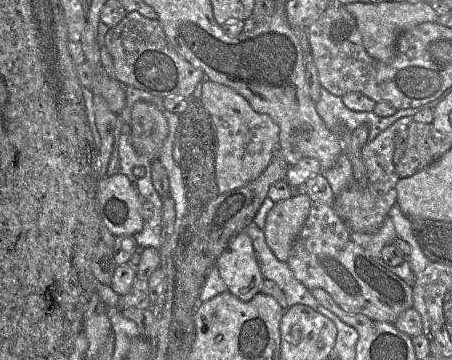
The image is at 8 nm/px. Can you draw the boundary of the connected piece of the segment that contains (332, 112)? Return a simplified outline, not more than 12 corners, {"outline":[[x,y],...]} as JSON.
{"outline":[[322,86],[318,115],[340,139],[369,126],[374,140],[398,119],[413,116],[423,105],[400,109],[388,117],[348,109],[341,97]]}

